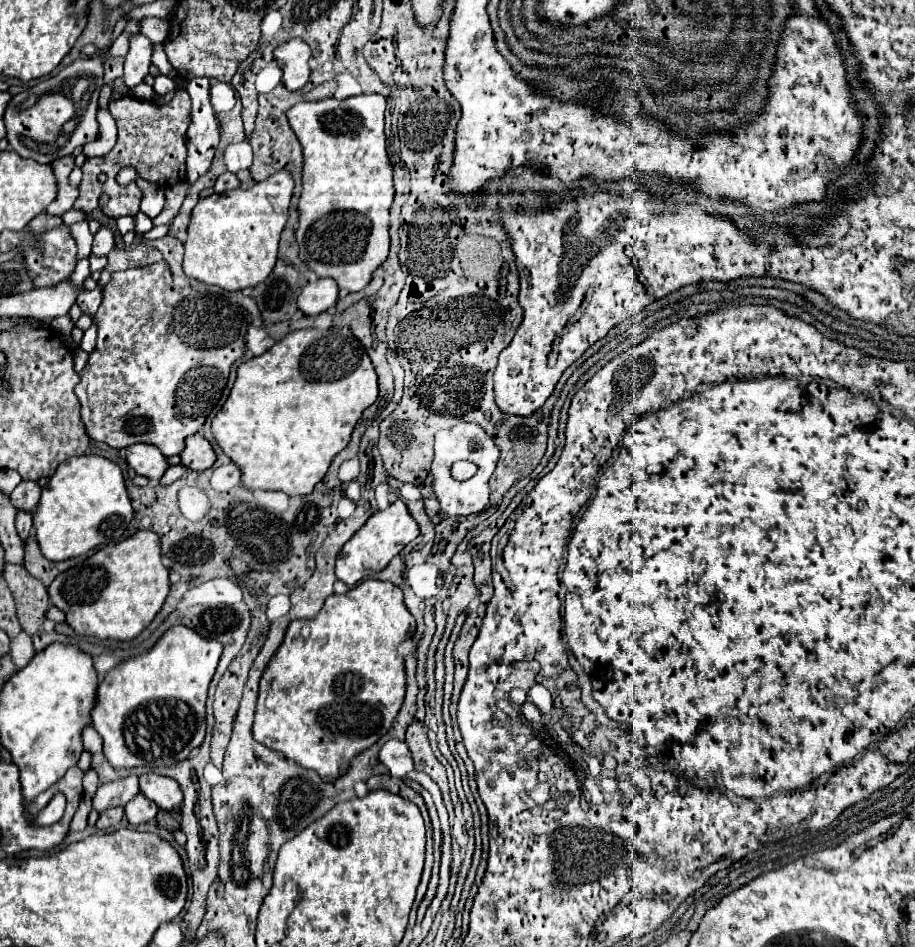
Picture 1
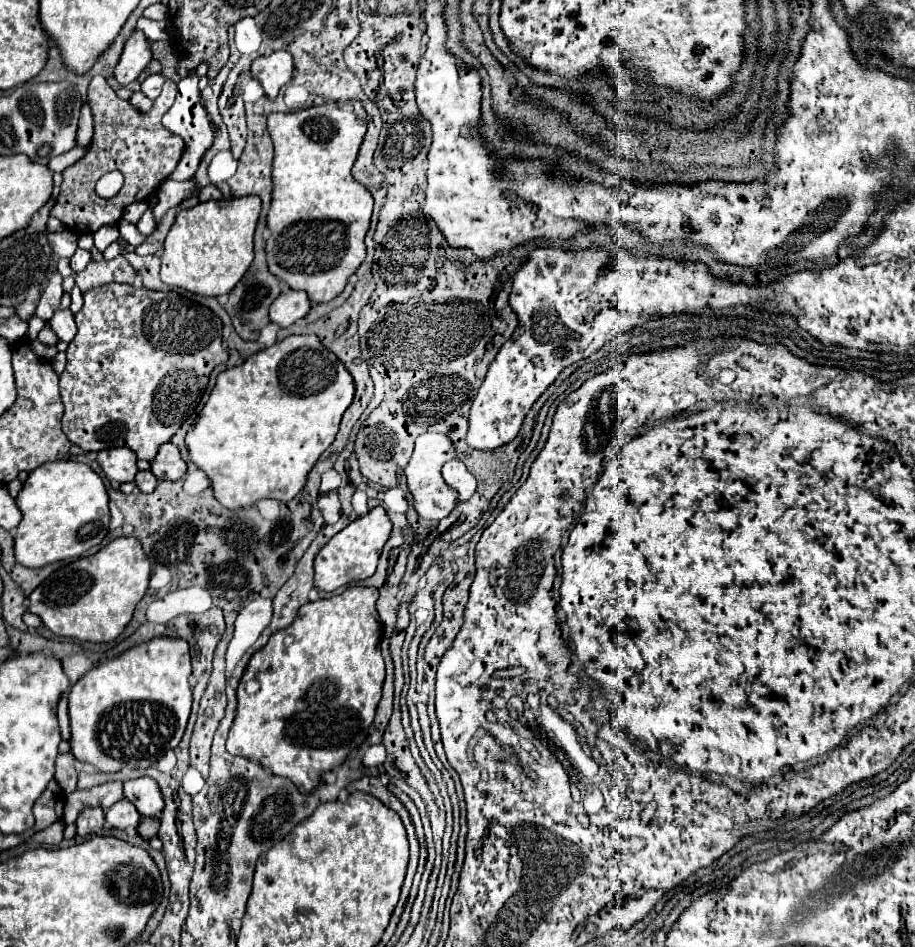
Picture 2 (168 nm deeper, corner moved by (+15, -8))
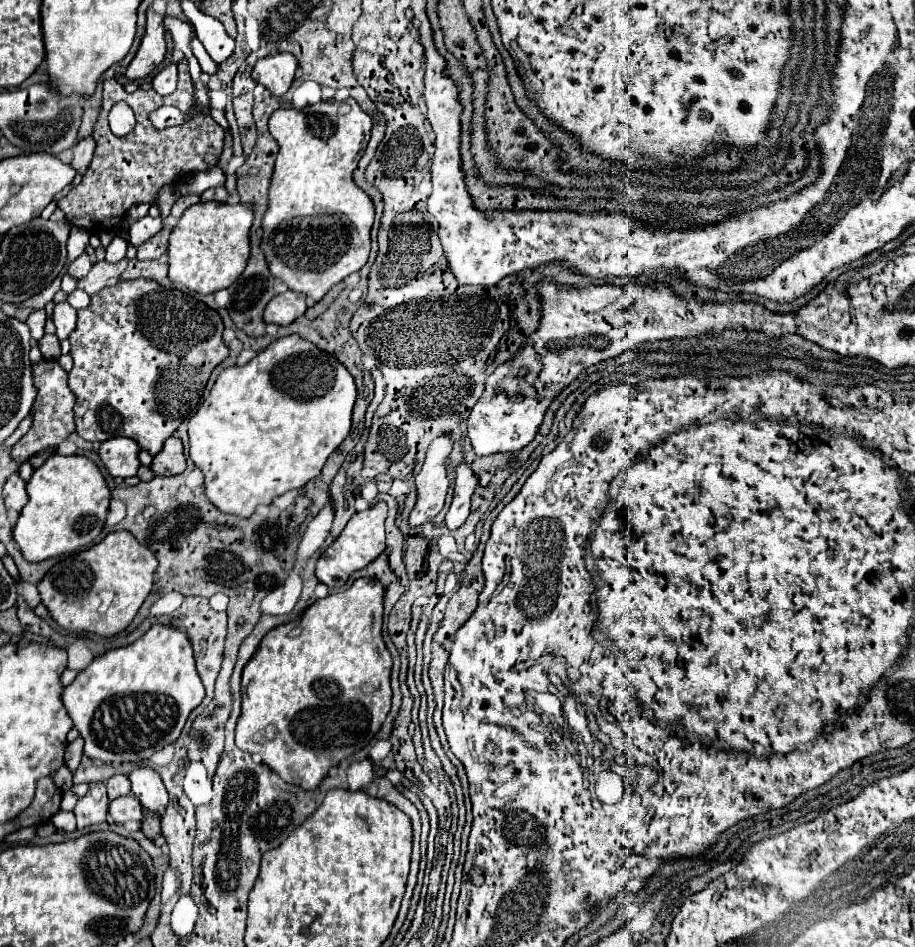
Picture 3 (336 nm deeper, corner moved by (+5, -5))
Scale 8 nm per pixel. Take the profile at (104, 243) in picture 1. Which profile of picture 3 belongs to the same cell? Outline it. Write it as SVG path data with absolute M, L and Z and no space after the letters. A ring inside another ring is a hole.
M83 253L81 257L77 257L69 267L67 267L67 273L69 275L73 275L73 277L77 277L77 279L81 279L81 277L85 277L87 273L89 273L89 269L91 269L91 259L89 259L89 255L87 253Z

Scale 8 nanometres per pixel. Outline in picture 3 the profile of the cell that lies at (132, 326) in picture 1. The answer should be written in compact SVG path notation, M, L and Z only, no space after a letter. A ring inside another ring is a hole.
M135 279L135 281L119 281L117 285L111 287L103 287L97 295L91 297L91 305L87 309L81 309L77 313L77 329L69 335L71 341L71 357L75 361L73 369L69 371L69 389L73 391L73 395L77 397L75 403L75 425L77 425L77 435L81 435L83 439L95 443L103 443L107 439L113 437L129 437L133 441L137 441L137 445L145 451L149 451L151 455L157 455L163 449L165 439L169 439L177 427L187 419L187 415L191 415L191 411L201 403L205 385L209 381L211 371L229 357L229 347L223 341L223 319L217 311L213 311L211 307L207 307L205 303L197 301L195 297L191 297L189 293L183 293L179 289L165 289L159 283L151 281L151 279Z

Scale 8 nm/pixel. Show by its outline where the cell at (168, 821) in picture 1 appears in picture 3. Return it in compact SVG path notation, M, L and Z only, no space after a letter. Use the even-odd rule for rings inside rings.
M143 811L143 815L145 815L145 819L143 819L143 823L141 823L141 831L149 837L149 839L153 839L155 835L159 835L161 833L161 815L157 815L157 813L151 813L151 811Z

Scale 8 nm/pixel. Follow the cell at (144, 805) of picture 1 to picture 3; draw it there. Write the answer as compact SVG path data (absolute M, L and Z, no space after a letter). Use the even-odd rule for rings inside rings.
M125 795L125 797L113 799L113 801L109 803L109 817L111 817L115 823L119 823L119 825L123 825L123 823L127 823L127 821L137 821L137 823L141 823L141 821L143 821L143 807L141 807L141 803L139 803L137 797Z

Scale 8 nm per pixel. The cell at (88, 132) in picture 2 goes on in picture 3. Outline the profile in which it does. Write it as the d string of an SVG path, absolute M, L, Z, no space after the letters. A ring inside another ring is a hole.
M85 137L81 139L75 147L73 147L73 161L71 161L71 167L75 167L79 173L85 173L91 157L93 157L93 151L95 151L95 141L93 137Z

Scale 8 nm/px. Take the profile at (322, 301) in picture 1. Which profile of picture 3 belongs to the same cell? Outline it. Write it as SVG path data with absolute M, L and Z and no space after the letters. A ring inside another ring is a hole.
M287 291L269 301L263 319L265 319L265 323L291 325L297 317L305 315L305 311L307 311L307 295Z

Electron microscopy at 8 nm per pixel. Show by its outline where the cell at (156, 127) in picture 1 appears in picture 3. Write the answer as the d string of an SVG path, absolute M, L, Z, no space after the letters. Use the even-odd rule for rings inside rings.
M187 59L179 63L177 89L175 93L167 97L157 95L153 89L149 91L139 89L135 93L127 93L123 85L117 83L115 79L103 81L103 107L93 129L93 139L97 143L95 155L81 183L75 185L57 203L57 207L65 213L71 225L87 229L89 233L99 233L109 227L115 227L125 217L125 213L131 209L131 205L137 205L137 203L153 205L155 195L163 185L177 183L179 179L191 173L197 173L197 171L205 171L217 163L221 149L223 149L225 133L211 117L197 115L193 117L191 123L185 123L179 127L167 127L167 129L157 129L149 119L151 111L163 105L173 105L183 111L191 111L191 105L193 105L191 97L193 97L193 85L191 85L191 75L187 71ZM117 101L125 101L135 111L135 117L137 117L135 129L125 137L115 137L107 123L109 109Z

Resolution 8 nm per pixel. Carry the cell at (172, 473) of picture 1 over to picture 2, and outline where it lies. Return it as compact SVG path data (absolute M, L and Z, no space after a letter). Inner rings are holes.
M147 470L147 472L139 472L139 474L135 476L135 484L137 484L137 488L139 488L141 492L149 494L149 492L155 490L155 486L157 486L157 478L155 478L149 470Z

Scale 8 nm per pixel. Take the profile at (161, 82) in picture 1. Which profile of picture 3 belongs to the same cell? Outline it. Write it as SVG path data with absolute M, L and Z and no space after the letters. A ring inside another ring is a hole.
M169 63L167 67L163 67L151 81L153 89L159 93L159 95L169 95L175 91L175 85L177 85L177 65L175 63Z

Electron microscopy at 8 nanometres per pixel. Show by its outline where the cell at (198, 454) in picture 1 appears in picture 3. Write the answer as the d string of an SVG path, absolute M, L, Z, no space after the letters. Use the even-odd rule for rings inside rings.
M169 437L165 441L165 447L161 453L155 455L151 469L155 475L179 475L185 471L185 455L183 455L183 443L177 437Z

